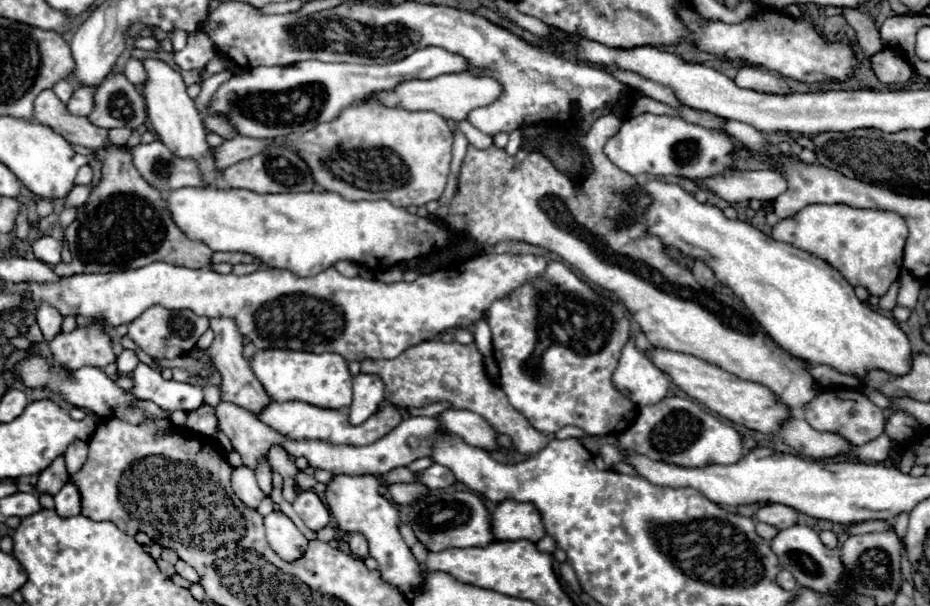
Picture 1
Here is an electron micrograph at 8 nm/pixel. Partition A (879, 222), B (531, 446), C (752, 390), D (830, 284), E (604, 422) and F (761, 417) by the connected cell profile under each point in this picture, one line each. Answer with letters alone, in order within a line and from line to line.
A
B
C F
D
E

